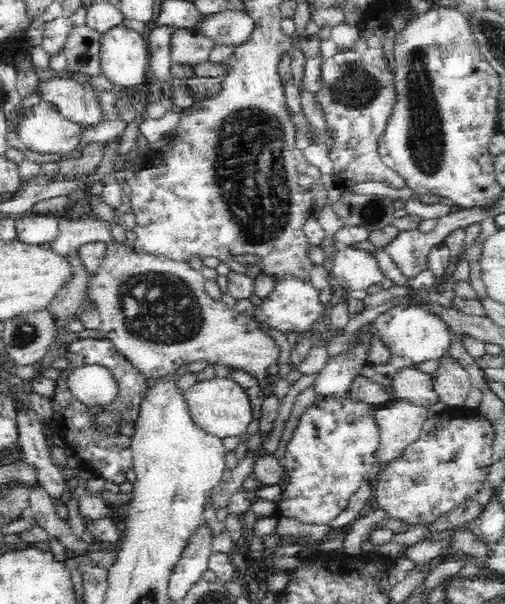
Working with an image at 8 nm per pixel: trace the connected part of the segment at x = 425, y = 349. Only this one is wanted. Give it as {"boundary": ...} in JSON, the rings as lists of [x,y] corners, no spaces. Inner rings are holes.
{"boundary":[[[399,304],[392,306],[386,312],[380,314],[376,319],[371,322],[370,328],[352,333],[344,339],[344,349],[340,355],[351,355],[364,341],[365,338],[376,332],[384,341],[386,346],[390,347],[392,351],[392,360],[385,365],[370,368],[365,371],[365,377],[374,381],[374,383],[390,388],[392,386],[395,376],[403,370],[409,368],[417,368],[418,364],[426,362],[426,360],[438,360],[448,357],[448,350],[450,346],[458,340],[464,348],[469,352],[470,356],[478,359],[485,353],[485,342],[476,340],[471,336],[455,332],[438,316],[433,315],[422,307],[414,305]]]}

